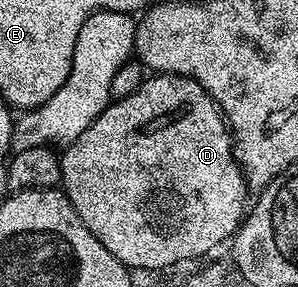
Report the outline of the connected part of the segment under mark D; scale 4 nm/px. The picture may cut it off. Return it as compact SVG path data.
M156 73L145 78L142 86L130 93L130 97L109 102L107 109L76 140L67 144L65 151L68 152L63 152L60 158L60 183L64 194L74 205L78 217L82 217L86 229L90 229L90 233L94 233L94 237L98 237L98 241L102 241L102 245L106 245L106 249L110 249L110 253L114 253L114 257L118 257L118 261L122 261L129 269L145 267L148 271L160 271L163 267L172 267L175 263L182 262L183 259L196 259L199 255L214 250L219 243L227 244L244 221L246 208L249 206L250 188L240 160L236 157L232 132L224 112L213 101L212 94L198 80L188 75Z

